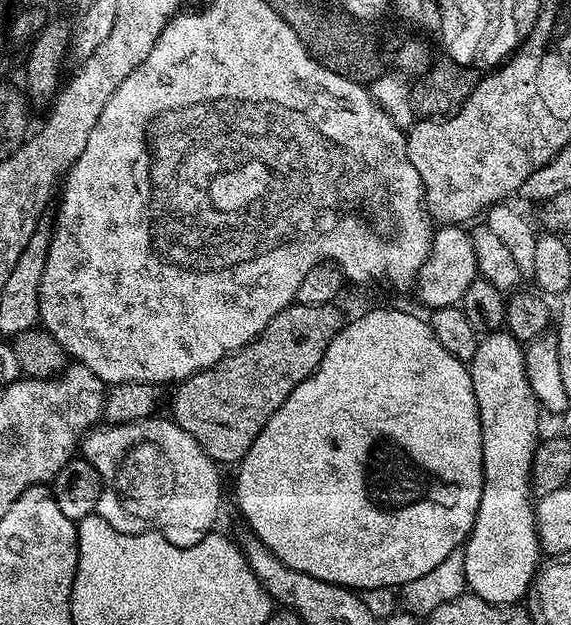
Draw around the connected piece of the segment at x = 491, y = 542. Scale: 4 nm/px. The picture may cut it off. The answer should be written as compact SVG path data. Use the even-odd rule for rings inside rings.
M495 332L487 334L479 341L476 348L476 356L468 363L472 388L476 392L476 404L480 412L480 428L482 429L482 499L478 515L474 521L474 526L470 530L470 537L464 543L464 572L466 573L466 585L469 593L475 594L477 598L483 598L486 602L491 602L497 606L512 606L521 603L530 590L530 581L534 579L534 574L540 565L540 547L538 544L538 529L534 523L535 499L532 497L530 489L530 473L532 472L532 460L540 441L538 435L538 412L540 405L537 396L533 394L532 385L525 375L525 349L523 343L513 338L508 332Z

